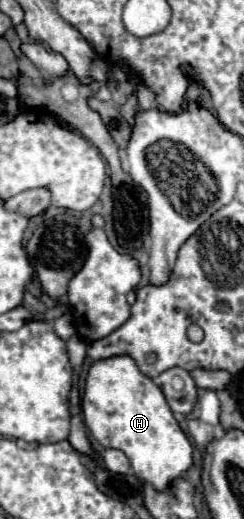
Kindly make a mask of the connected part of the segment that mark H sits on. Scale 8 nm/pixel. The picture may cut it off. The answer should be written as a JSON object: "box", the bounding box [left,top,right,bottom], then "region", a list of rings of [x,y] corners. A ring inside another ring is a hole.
{"box":[83,355,193,491],"region":[[[113,355],[91,365],[83,393],[83,417],[93,439],[103,447],[123,451],[135,475],[153,483],[157,491],[169,491],[169,481],[181,477],[193,463],[193,447],[175,421],[163,391],[139,371],[129,355]]]}

